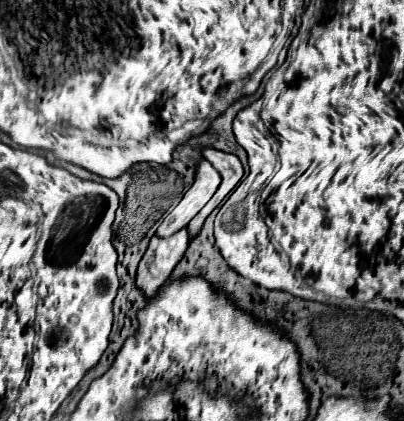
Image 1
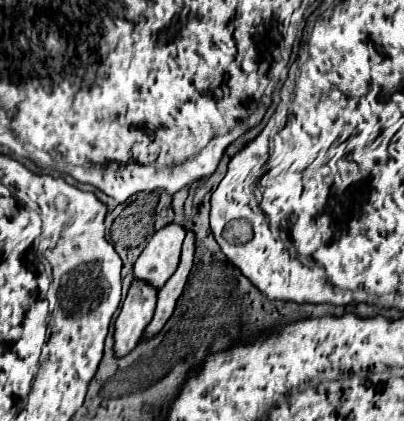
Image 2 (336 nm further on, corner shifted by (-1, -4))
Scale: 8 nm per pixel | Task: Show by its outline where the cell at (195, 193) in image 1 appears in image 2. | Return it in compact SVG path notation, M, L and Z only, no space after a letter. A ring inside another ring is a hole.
M177 221L159 229L135 261L135 277L151 281L151 285L161 289L179 265L185 233L185 227Z

